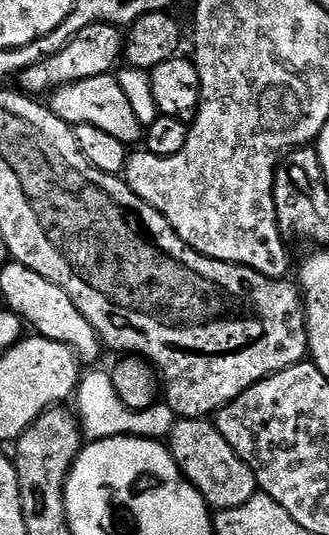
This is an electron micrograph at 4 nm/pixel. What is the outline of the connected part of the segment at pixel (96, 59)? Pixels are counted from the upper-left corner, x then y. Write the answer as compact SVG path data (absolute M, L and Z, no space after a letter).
M114 24L85 26L85 30L81 30L81 34L77 34L77 38L69 42L69 46L65 46L65 50L60 50L51 58L45 58L43 62L37 62L35 66L29 66L27 70L19 73L18 87L32 98L43 98L52 90L66 84L114 73L123 54L124 39L124 33Z

